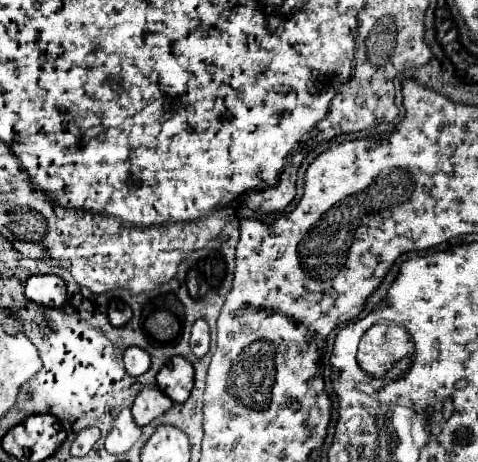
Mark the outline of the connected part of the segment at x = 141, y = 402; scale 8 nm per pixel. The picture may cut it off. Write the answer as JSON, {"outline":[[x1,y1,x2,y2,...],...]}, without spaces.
{"outline":[[144,387,132,405,132,415,136,423,144,427,158,419,160,415,164,415,168,407,172,407,172,401,158,387]]}

